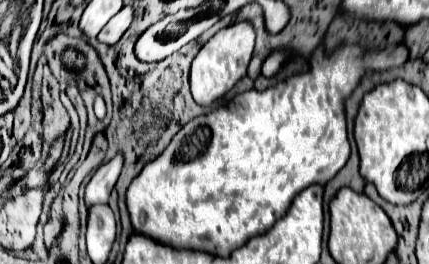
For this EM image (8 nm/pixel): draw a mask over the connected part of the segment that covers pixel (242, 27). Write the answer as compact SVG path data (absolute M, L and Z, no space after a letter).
M237 22L225 30L219 30L195 56L191 64L191 94L199 106L211 106L223 94L227 94L245 74L255 46L255 30L249 22Z

